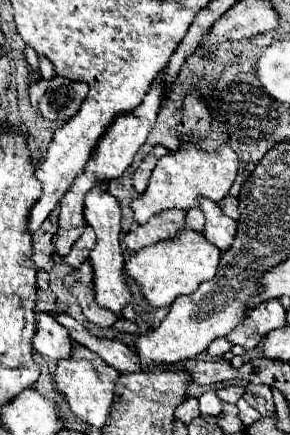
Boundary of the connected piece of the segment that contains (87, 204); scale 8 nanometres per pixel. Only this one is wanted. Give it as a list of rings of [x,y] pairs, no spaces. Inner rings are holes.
[[[96,183],[88,193],[84,201],[84,219],[92,229],[96,231],[96,247],[90,251],[90,263],[94,269],[94,301],[112,311],[118,319],[122,317],[122,309],[132,301],[132,291],[130,285],[124,279],[124,255],[120,249],[120,203],[118,199],[108,193],[106,183]]]

